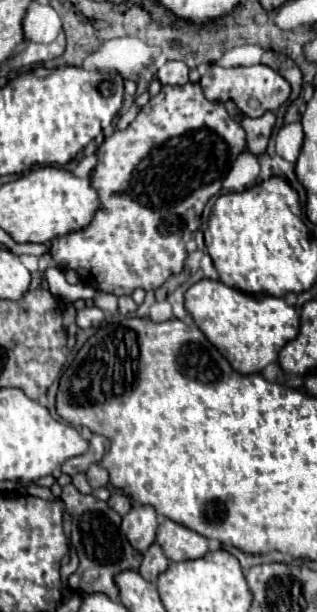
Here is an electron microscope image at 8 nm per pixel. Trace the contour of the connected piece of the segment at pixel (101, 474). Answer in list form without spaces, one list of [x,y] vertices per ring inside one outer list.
[[[92,464],[88,468],[86,476],[88,476],[88,482],[90,482],[92,490],[96,490],[100,486],[108,486],[108,472],[102,466],[98,466],[98,464]]]

